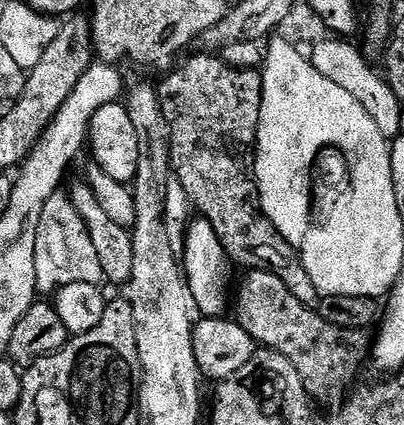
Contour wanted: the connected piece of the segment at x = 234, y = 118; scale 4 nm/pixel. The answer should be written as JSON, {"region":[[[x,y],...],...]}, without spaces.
{"region":[[[202,54],[206,56],[190,56],[183,62],[179,68],[174,68],[162,80],[162,85],[157,85],[158,101],[162,107],[164,118],[170,123],[170,167],[172,169],[173,179],[178,179],[178,184],[182,187],[182,192],[198,207],[197,215],[201,219],[207,220],[212,226],[212,230],[216,230],[216,238],[220,238],[220,242],[224,246],[227,256],[235,265],[243,264],[243,269],[253,270],[255,272],[271,272],[276,274],[276,278],[280,278],[280,282],[284,282],[284,286],[288,286],[288,290],[292,290],[292,294],[300,300],[302,304],[311,306],[317,305],[320,299],[318,288],[312,282],[312,278],[308,278],[308,270],[304,270],[302,260],[294,253],[294,248],[285,238],[276,230],[276,226],[262,212],[262,206],[258,203],[258,194],[256,191],[255,181],[252,179],[251,169],[247,162],[253,161],[254,149],[258,142],[258,123],[260,122],[260,106],[262,105],[262,74],[261,71],[252,68],[233,68],[224,63],[224,61],[214,54]]]}

